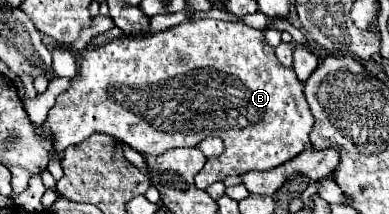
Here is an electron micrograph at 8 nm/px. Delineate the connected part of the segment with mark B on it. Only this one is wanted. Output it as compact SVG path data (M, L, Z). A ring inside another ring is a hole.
M200 19L200 21L188 21L188 23L180 23L176 27L170 27L166 31L154 33L154 35L144 35L144 37L120 37L120 39L112 39L100 47L96 47L94 51L88 51L82 55L82 69L78 73L78 77L74 79L74 83L70 85L68 91L64 91L62 95L58 95L56 105L50 109L44 127L44 133L48 135L48 139L52 141L56 151L64 151L64 147L76 145L84 139L88 139L92 133L106 133L116 137L118 141L130 145L132 149L140 151L140 153L150 153L150 155L160 155L166 149L172 147L196 147L204 137L220 137L226 145L224 155L218 155L214 159L208 159L205 164L205 171L200 171L194 179L194 183L198 189L206 189L210 183L214 181L222 181L226 175L242 175L244 171L266 171L272 167L278 167L286 161L290 161L292 157L296 157L300 151L304 151L304 147L308 145L308 133L312 129L314 117L308 109L308 103L304 99L302 93L302 83L298 81L296 73L292 69L286 69L278 63L274 49L264 41L264 33L260 29L252 29L244 23L232 23L232 21L220 21L220 19Z

